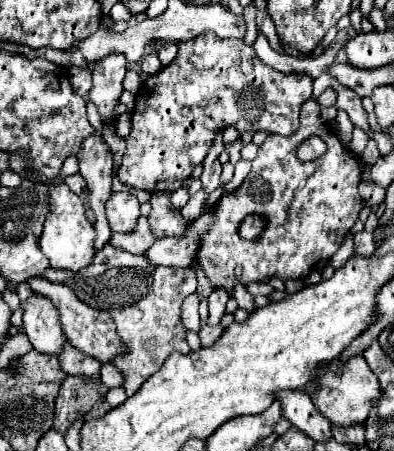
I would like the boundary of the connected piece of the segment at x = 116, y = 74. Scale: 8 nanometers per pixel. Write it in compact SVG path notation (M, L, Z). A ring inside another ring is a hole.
M109 54L105 60L97 62L93 70L93 88L89 92L89 100L97 106L101 118L111 126L117 126L117 116L113 112L123 94L123 78L127 72L125 66L125 56Z

